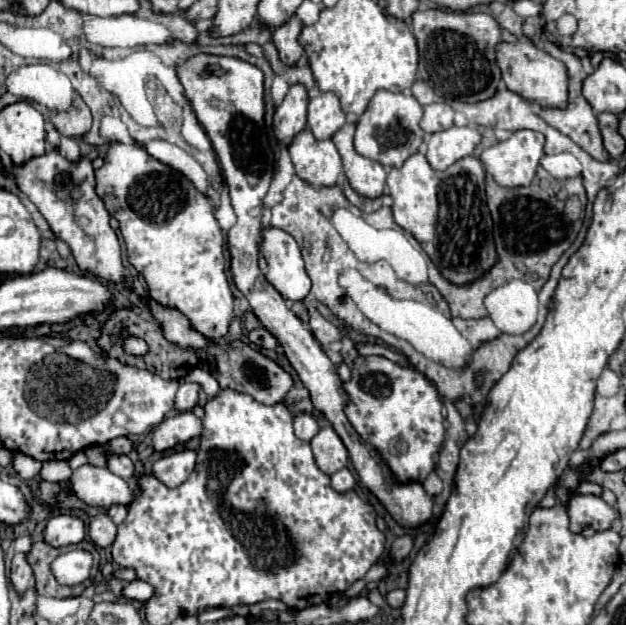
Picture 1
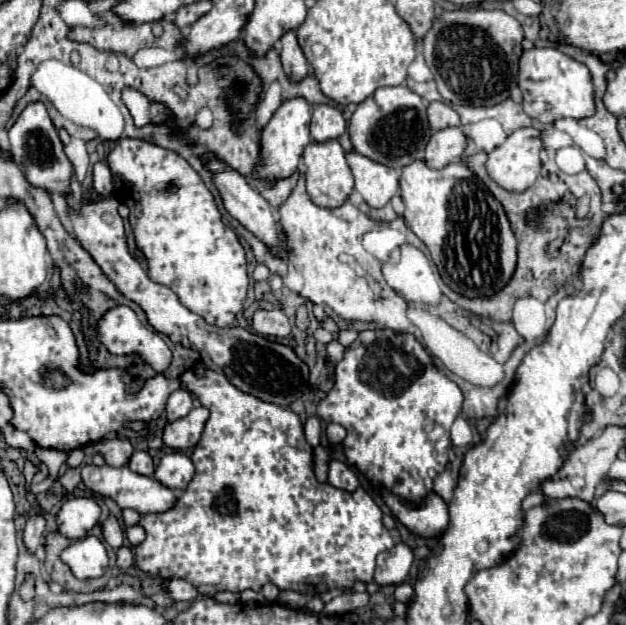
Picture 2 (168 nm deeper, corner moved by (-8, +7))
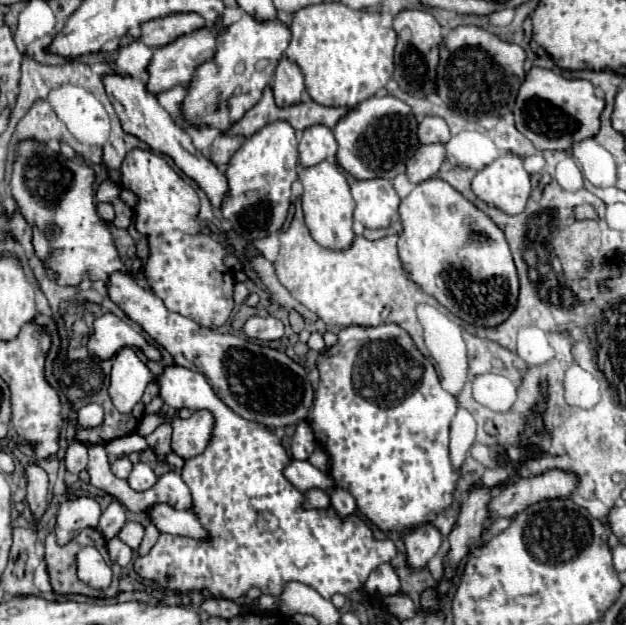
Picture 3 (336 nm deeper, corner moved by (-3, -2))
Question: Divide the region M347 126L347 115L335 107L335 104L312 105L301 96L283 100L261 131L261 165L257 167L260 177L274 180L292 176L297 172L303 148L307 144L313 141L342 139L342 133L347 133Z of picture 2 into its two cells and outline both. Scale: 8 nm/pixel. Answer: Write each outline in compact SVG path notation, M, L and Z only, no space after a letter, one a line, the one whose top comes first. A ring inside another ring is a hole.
M301 96L283 100L261 131L261 165L257 167L260 177L282 179L297 172L303 148L313 142L310 135L311 118L312 104L309 100Z
M320 103L312 105L310 135L313 141L323 142L329 139L342 139L349 126L346 114L335 107L335 104Z

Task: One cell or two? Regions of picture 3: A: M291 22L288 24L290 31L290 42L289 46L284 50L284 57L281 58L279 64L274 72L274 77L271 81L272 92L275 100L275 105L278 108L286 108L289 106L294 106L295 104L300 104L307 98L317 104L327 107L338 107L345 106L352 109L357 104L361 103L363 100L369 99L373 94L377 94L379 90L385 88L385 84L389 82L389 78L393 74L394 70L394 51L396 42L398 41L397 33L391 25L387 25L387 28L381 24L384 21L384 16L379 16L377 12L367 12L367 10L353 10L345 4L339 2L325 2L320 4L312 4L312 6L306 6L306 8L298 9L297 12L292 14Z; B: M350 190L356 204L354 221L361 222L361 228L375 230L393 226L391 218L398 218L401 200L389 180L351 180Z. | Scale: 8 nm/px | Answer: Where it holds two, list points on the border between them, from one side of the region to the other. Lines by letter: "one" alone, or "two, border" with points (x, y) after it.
A: two, border (285, 57), (290, 59), (300, 70), (303, 76), (305, 96)
B: one

